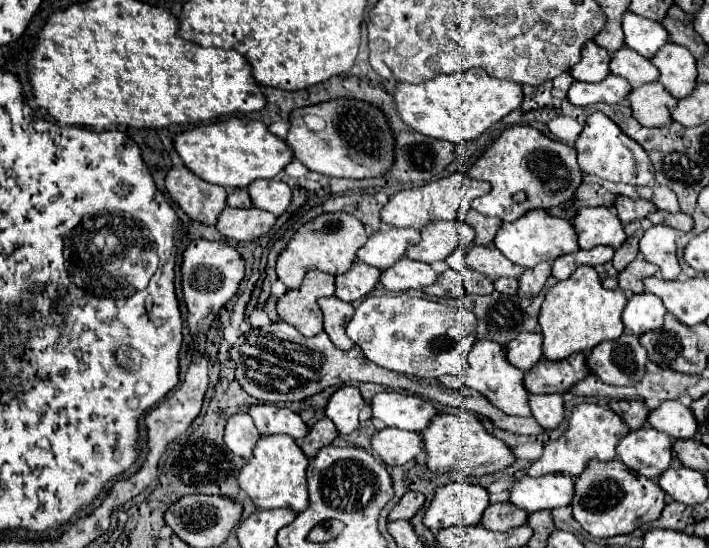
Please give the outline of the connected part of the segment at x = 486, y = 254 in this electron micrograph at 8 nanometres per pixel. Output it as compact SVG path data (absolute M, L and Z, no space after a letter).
M472 246L462 262L460 262L460 248L458 248L446 258L446 264L452 268L458 268L458 270L460 268L478 270L492 280L502 278L502 276L520 278L524 272L522 266L512 264L498 248L484 248L484 246Z

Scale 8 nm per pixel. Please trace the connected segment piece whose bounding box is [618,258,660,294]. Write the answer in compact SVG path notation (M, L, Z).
M636 258L634 262L630 262L626 266L626 270L622 270L618 274L618 288L622 290L628 290L632 294L642 294L646 288L644 288L644 278L648 276L654 276L660 268L646 262L644 258Z

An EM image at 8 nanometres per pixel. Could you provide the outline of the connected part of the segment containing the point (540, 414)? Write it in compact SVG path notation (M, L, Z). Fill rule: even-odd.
M546 394L546 396L532 396L530 398L532 416L544 428L558 428L564 422L564 402L560 394Z

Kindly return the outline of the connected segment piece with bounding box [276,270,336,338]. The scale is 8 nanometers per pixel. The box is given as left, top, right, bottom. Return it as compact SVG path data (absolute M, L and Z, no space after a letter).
M310 270L300 288L288 290L278 300L278 316L292 324L304 336L316 336L324 330L324 314L318 306L318 298L336 294L336 278L320 270Z

